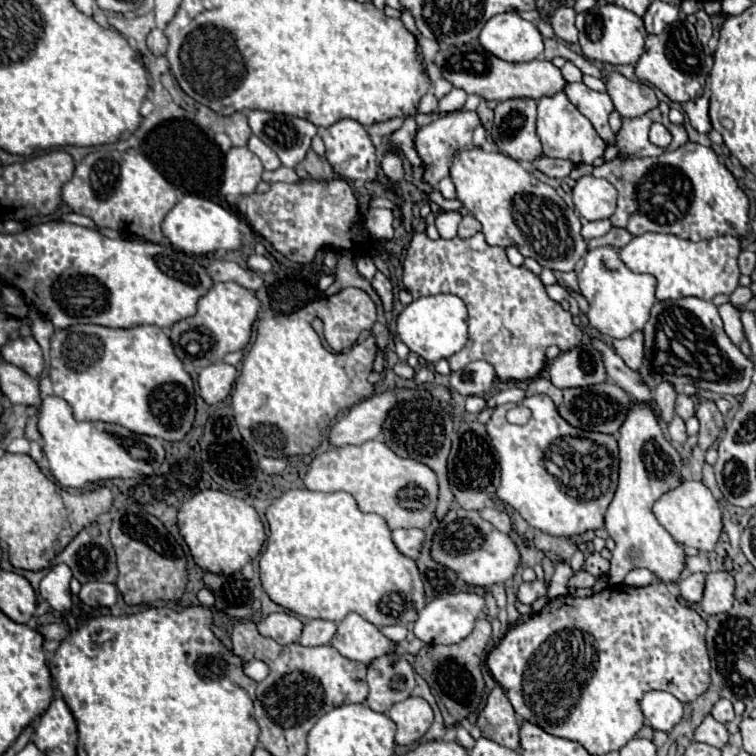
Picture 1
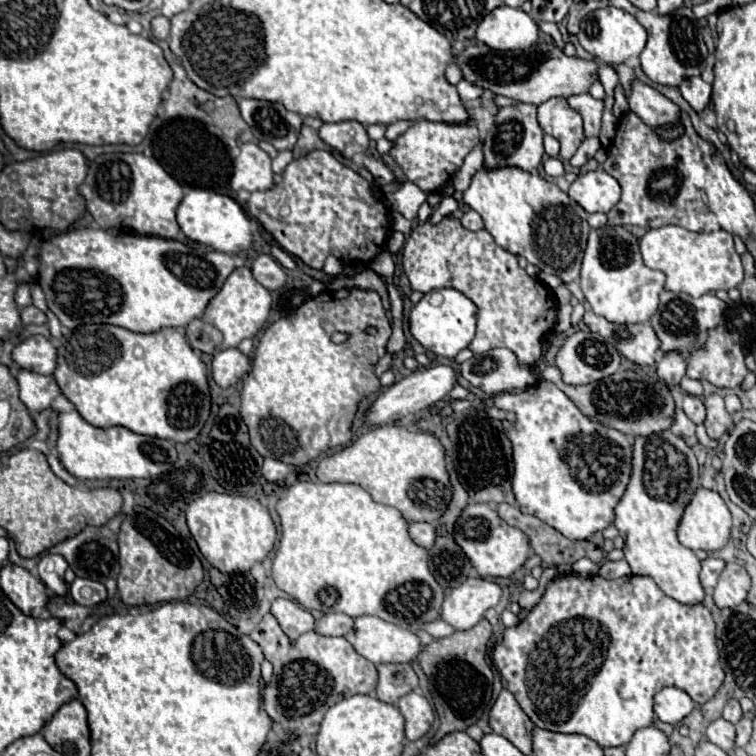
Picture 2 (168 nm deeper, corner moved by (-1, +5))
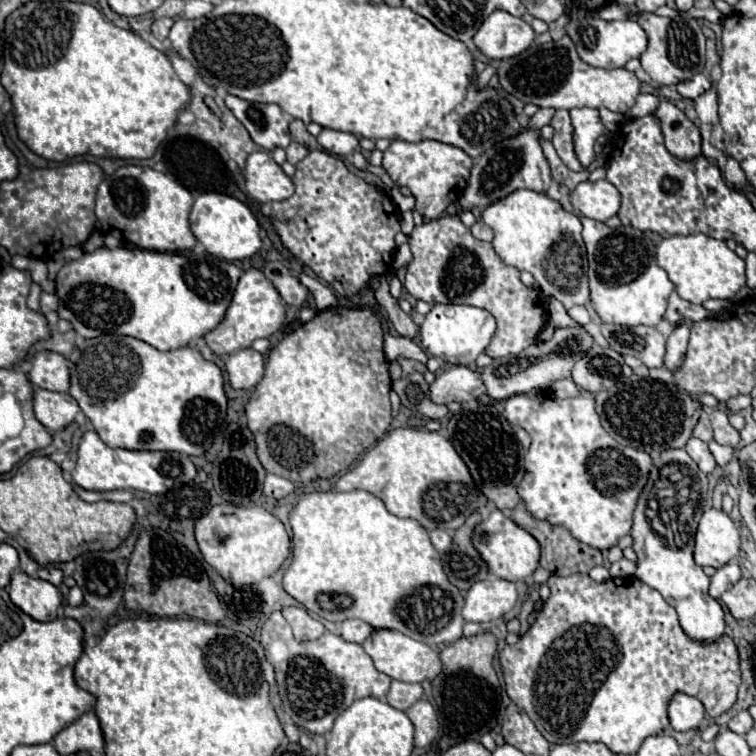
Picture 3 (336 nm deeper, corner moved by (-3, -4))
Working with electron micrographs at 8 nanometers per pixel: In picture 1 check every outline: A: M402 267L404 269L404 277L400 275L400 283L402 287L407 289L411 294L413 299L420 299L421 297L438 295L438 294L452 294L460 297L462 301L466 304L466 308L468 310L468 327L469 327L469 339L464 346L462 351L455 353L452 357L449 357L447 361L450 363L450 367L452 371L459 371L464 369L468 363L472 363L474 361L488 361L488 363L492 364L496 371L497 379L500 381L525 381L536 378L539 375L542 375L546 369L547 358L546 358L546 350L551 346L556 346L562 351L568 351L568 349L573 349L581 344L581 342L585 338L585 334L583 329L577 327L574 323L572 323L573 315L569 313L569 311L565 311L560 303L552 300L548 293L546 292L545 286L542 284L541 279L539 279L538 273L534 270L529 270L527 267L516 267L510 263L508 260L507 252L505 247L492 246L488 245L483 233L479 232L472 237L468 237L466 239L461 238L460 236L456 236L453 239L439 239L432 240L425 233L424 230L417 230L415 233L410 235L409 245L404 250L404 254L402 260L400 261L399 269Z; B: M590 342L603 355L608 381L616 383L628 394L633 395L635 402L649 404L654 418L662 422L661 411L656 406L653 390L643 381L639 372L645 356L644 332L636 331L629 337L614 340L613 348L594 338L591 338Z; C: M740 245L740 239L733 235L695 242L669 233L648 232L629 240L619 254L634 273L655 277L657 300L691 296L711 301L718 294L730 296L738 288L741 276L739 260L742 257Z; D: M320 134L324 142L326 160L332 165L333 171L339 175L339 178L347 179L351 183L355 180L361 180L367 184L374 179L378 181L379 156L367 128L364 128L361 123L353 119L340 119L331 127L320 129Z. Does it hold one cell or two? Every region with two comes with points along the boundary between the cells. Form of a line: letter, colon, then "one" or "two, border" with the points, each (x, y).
A: one
B: two, border (613, 348), (629, 366), (638, 370)
C: one
D: one

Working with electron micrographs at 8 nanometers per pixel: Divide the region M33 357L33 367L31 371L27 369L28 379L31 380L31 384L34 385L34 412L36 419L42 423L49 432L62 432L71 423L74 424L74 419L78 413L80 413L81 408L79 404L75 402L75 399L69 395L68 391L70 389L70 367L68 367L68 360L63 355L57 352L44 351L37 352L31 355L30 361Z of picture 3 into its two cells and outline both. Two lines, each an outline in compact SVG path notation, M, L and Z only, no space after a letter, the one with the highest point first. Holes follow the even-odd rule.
M44 351L31 355L33 367L27 369L28 379L36 388L56 393L67 393L70 389L70 367L68 360L57 352Z
M34 388L34 412L36 419L49 432L62 432L71 423L81 408L69 393L56 393L46 389Z

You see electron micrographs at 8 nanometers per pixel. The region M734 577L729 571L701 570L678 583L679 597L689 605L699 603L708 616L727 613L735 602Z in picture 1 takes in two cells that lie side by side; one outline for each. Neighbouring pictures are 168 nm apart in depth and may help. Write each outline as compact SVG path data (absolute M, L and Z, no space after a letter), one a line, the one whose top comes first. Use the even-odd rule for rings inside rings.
M701 570L694 572L690 577L682 579L678 583L677 593L679 597L689 605L699 603L704 596L705 581L707 579L707 571Z
M707 571L705 591L699 604L708 616L727 613L735 602L734 577L729 571Z

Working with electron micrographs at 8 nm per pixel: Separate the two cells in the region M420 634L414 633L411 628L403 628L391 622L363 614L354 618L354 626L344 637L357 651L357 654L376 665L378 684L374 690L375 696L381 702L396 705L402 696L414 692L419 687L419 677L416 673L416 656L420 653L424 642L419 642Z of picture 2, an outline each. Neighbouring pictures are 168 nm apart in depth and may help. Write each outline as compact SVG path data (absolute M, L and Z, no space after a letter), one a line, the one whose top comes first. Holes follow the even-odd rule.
M363 614L354 618L354 626L344 637L357 651L357 654L369 660L369 662L378 665L384 663L415 663L416 656L420 653L424 642L419 642L420 634L414 633L411 628L403 628L391 622L386 622L377 618Z
M384 663L376 665L378 684L375 696L381 702L396 705L402 696L419 687L419 677L413 663Z

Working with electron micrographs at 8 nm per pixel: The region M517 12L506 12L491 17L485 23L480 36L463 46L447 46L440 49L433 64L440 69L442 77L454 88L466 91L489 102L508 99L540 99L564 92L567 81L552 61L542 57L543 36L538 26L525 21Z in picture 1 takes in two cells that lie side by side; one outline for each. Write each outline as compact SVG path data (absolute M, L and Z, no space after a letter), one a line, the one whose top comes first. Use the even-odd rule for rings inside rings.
M506 12L491 17L477 37L480 46L509 62L526 62L542 57L544 38L537 24L525 21L518 14Z
M477 40L463 46L442 46L433 64L454 88L460 88L466 91L466 94L473 94L489 102L497 103L508 99L532 99L538 102L564 92L567 87L561 70L552 64L552 61L539 57L532 61L509 62L485 51Z

